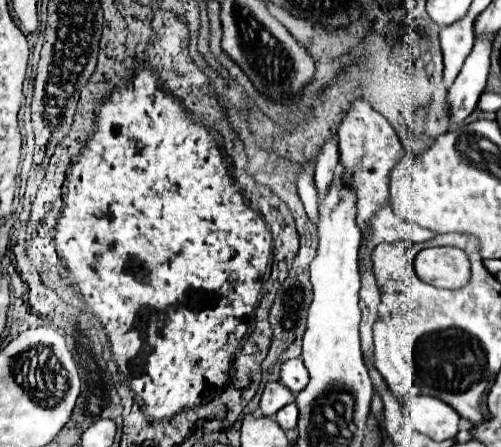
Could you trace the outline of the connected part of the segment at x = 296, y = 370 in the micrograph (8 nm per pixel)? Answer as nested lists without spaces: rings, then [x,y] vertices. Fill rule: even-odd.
[[[289,358],[287,362],[283,362],[281,366],[281,382],[291,390],[291,392],[299,392],[307,386],[309,374],[307,368],[303,366],[303,360],[297,358]]]

